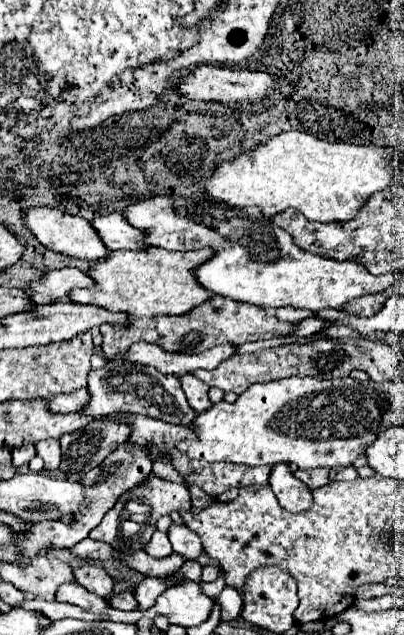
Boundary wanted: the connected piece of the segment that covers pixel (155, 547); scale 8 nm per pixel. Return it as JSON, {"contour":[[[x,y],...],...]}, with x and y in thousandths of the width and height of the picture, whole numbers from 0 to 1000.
{"contour":[[[384,838],[374,854],[364,857],[359,869],[379,879],[413,879],[428,866],[423,866],[423,854],[418,854],[418,844],[408,838]]]}

